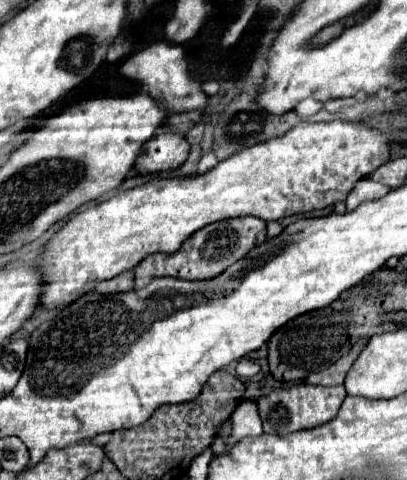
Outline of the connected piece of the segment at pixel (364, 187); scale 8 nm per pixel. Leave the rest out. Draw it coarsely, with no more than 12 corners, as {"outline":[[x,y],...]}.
{"outline":[[364,177],[346,197],[346,209],[390,191],[384,183]]}

